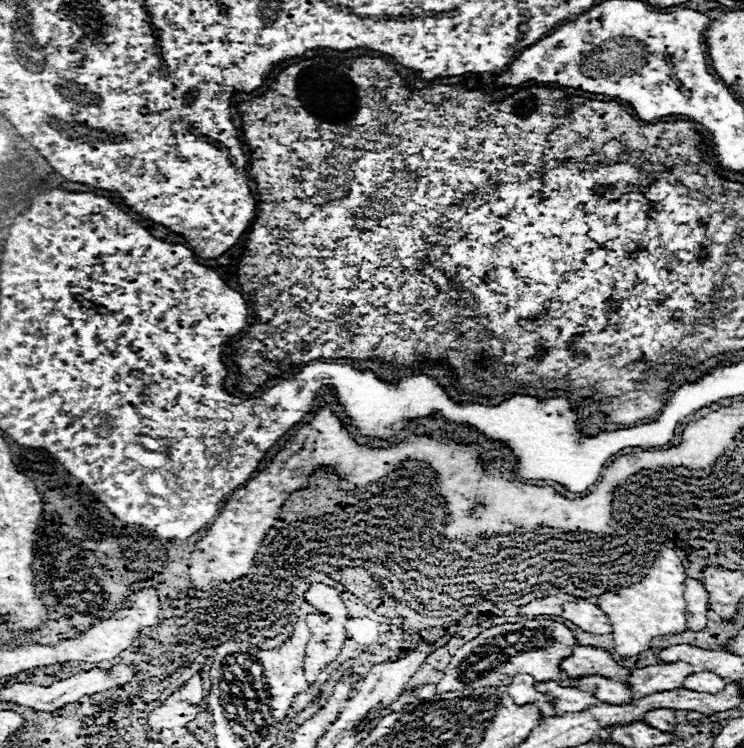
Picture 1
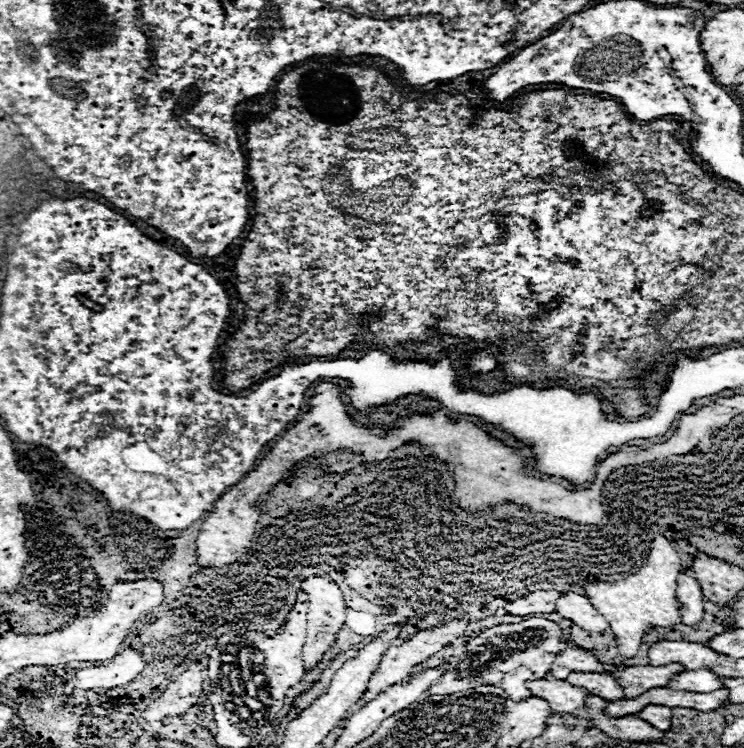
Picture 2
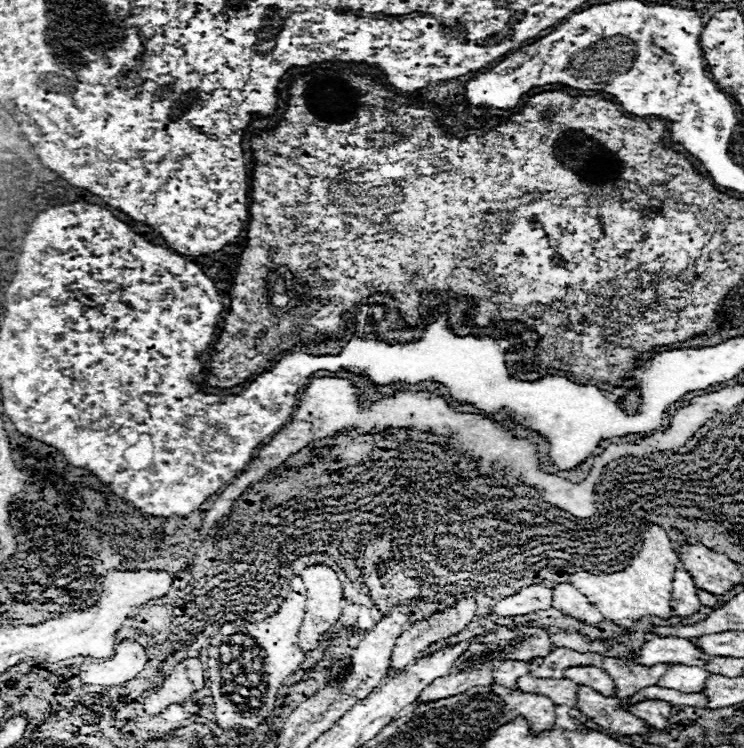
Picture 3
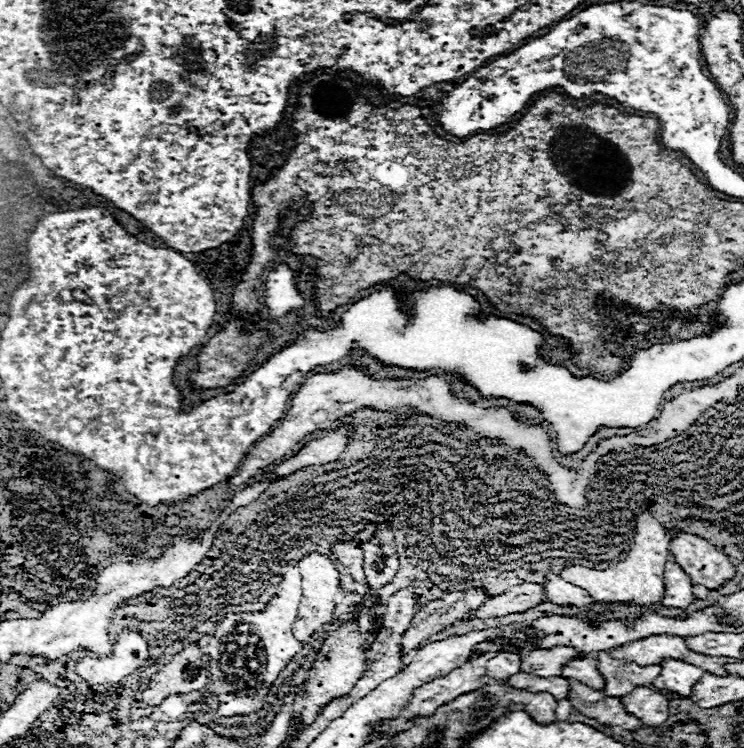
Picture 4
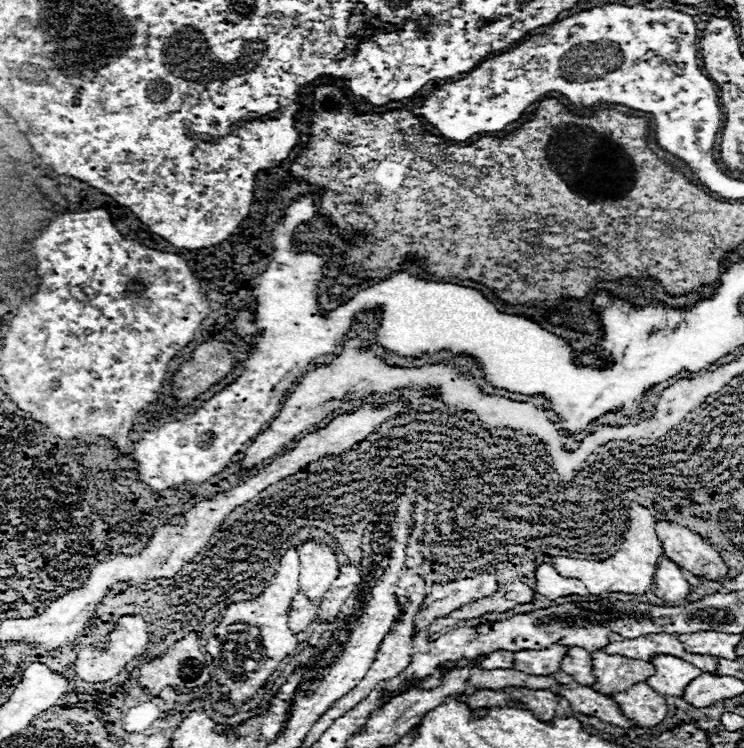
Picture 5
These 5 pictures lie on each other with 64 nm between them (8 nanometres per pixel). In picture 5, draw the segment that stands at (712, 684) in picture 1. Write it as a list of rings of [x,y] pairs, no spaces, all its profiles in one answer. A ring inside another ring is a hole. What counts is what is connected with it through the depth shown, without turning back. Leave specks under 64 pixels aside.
[[[654,656],[656,674],[648,678],[648,684],[662,696],[682,696],[686,686],[702,674],[700,668],[676,658],[676,656]]]

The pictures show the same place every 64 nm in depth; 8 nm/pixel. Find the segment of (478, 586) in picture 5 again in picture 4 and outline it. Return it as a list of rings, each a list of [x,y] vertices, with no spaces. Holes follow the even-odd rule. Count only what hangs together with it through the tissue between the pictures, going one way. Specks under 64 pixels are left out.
[[[480,588],[470,590],[454,590],[446,592],[444,598],[426,604],[410,622],[408,630],[400,640],[402,658],[406,658],[412,650],[416,650],[422,642],[430,640],[432,636],[444,632],[450,626],[460,624],[468,618],[472,610],[476,610],[484,602],[486,594]]]

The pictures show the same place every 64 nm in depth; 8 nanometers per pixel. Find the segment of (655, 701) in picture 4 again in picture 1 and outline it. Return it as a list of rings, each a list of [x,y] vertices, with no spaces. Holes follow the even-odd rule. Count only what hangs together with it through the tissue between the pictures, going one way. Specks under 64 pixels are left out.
[[[660,708],[660,712],[648,712],[644,722],[652,728],[658,728],[660,732],[674,732],[676,728],[676,716],[674,712],[668,712],[668,708]]]

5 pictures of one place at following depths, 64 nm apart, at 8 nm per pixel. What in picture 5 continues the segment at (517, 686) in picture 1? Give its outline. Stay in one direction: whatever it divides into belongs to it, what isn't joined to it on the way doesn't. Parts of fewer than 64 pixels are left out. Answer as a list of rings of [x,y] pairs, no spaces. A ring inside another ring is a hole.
[[[492,652],[488,656],[484,656],[482,660],[482,668],[486,670],[494,670],[494,668],[506,668],[512,670],[514,668],[514,652]]]

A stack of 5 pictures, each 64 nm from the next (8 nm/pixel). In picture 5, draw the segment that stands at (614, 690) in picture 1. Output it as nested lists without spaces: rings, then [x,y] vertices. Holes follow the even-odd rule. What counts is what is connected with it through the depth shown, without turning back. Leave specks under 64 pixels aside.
[[[570,648],[568,656],[560,664],[562,672],[568,672],[574,680],[580,680],[580,684],[596,684],[596,676],[592,670],[592,654],[584,648]]]

